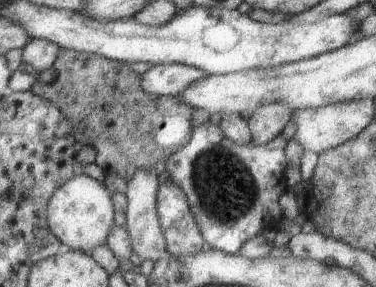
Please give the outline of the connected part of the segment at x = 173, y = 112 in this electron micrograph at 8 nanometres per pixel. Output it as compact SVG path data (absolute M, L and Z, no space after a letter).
M60 48L53 68L58 72L56 81L45 84L37 80L30 91L51 101L62 113L70 117L76 135L84 135L84 141L80 143L94 147L97 153L95 163L102 167L106 174L118 175L124 181L130 181L136 171L154 168L159 160L169 158L190 141L193 130L192 114L195 108L182 103L179 95L158 96L146 93L142 89L141 75L136 73L128 62Z

